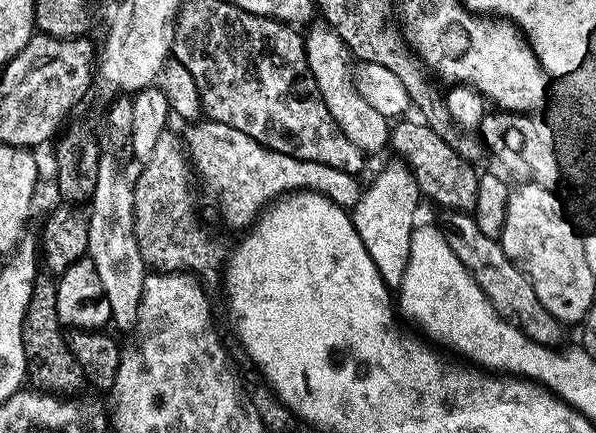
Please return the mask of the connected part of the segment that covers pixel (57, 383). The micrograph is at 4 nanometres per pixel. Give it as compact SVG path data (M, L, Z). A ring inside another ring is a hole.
M38 278L33 291L33 299L27 309L26 321L23 325L23 345L29 362L31 383L38 392L58 397L75 397L81 390L86 390L85 374L75 361L69 348L66 332L59 321L57 308L57 283L52 278Z

